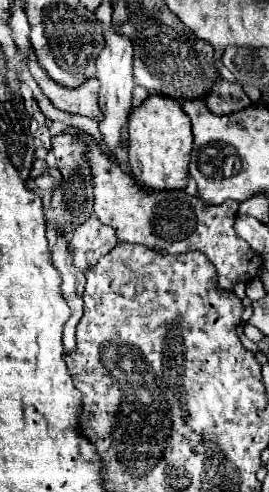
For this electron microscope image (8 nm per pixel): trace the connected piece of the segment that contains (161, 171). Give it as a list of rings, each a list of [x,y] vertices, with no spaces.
[[[152,95],[140,107],[130,113],[128,123],[128,161],[132,177],[144,191],[182,191],[188,183],[188,165],[192,151],[190,119],[182,111],[180,103]]]

